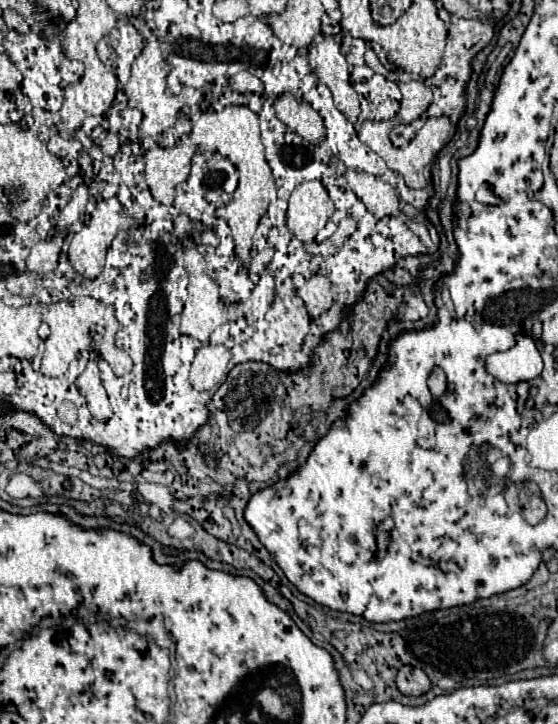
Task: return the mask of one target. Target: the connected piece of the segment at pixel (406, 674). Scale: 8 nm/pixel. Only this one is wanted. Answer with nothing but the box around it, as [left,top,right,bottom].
[396,666,430,696]

